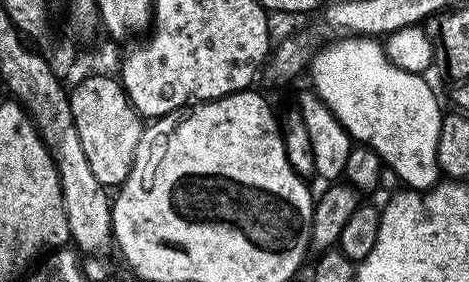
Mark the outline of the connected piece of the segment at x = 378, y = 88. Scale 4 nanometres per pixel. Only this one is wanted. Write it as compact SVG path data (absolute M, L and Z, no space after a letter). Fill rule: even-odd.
M344 36L324 43L311 58L309 73L315 95L329 106L329 110L341 122L355 144L372 148L383 159L388 169L395 171L399 180L404 180L408 189L426 192L441 180L437 162L437 138L441 134L444 109L439 109L439 100L431 89L426 75L409 70L401 70L389 62L382 43L370 36Z

